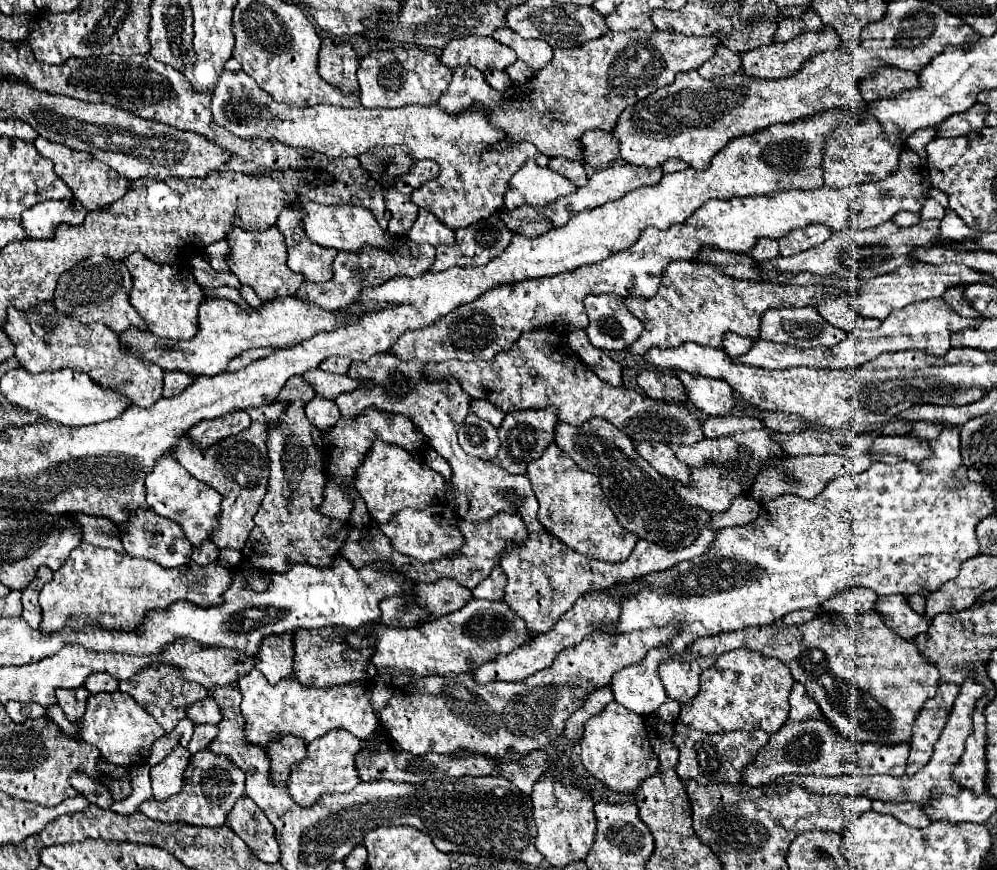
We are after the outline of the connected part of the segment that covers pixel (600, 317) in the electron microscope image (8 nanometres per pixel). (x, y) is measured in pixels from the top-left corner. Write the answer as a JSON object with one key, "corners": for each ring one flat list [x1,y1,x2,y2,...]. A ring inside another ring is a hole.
{"corners":[[589,294,585,298,585,310,589,316,587,336,595,348,607,352,625,350,643,330,643,322,629,314,623,296]]}

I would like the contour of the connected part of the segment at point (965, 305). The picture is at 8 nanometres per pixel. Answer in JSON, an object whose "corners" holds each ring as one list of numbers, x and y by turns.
{"corners":[[951,286,949,290,945,290,943,300,949,302,949,306,953,306,953,312,957,312,957,314,961,314,961,316,979,316,979,312,973,310,973,308,969,306,969,302,965,302,965,298,963,298,963,288,959,288,959,286]]}

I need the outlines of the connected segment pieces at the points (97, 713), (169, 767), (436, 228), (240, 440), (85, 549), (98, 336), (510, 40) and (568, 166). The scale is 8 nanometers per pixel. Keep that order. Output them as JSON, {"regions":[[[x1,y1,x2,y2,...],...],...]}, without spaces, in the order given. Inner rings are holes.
{"regions":[[[119,690,91,694,87,698,87,710,85,710,85,718,81,720,81,726,73,726,73,722,65,718,65,712,61,710,59,704,49,704,47,716,53,722,57,722,57,726,67,736,73,736,73,738,79,736,87,744,97,746,107,762,119,764,119,766,135,766,135,764,147,762,153,742,165,736,165,730,161,730,157,720,149,716,143,706,135,698,129,698,125,692,119,692]],[[175,748,161,764,151,766,151,782,153,782,153,800,163,802,171,796,177,796,183,788,183,772,189,764,191,754,187,748]],[[419,210,419,218,413,224,413,228,407,232,407,236,417,244,425,242,425,244,431,244,431,246,455,242,455,232,449,226,445,226,441,220,437,220,427,210]],[[273,402,265,408,253,408,253,410,249,410,249,416,253,420,251,426,247,430,243,430,239,436,225,438,205,452,195,450,189,444,187,436,183,436,179,440,179,444,173,448,177,462,191,476,213,486,223,496,219,528,213,530,213,542,217,544,217,548,243,550,243,546,249,538,249,532,253,530,253,516,257,514,257,508,263,502,267,478,269,478,269,460,267,460,265,438,269,434,269,426,275,426,275,422,281,422,281,414,285,414,285,406,281,406,281,402]],[[91,544,77,546,53,580,41,588,39,604,43,608,43,632,55,632,67,622,73,628,95,622,103,628,135,630,149,610,167,608,175,600,189,600,197,606,219,604,225,586,229,586,229,570,211,562,199,566,187,562,177,568,163,568,153,560,137,560,121,556,107,548,95,548]],[[51,302,33,306,27,314,19,310,8,310,3,330,15,342,15,358,29,372,47,372,71,368,85,372,105,390,123,392,129,404,149,408,161,398,163,370,155,364,133,360,119,346,119,336,103,324,81,324,55,310]],[[499,28,493,38,505,46,511,46,517,52,517,58,533,70,533,76,537,76,537,72,553,58,553,48,545,40,525,40,509,28]],[[553,158,549,162,549,168,559,172,561,176,565,176,567,180,571,180,575,186,585,186,585,182,589,182,587,170,579,162,569,162,567,158]]]}

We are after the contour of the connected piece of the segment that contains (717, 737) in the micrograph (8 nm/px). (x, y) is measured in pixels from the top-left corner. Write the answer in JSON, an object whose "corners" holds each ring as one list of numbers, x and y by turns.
{"corners":[[675,724,675,746,679,748,679,764,675,768,681,780,695,780,697,784,739,784,743,782,745,766,757,760,761,748,767,746,769,734,761,730,735,730,735,732,721,732,721,734,707,734,683,724]]}

